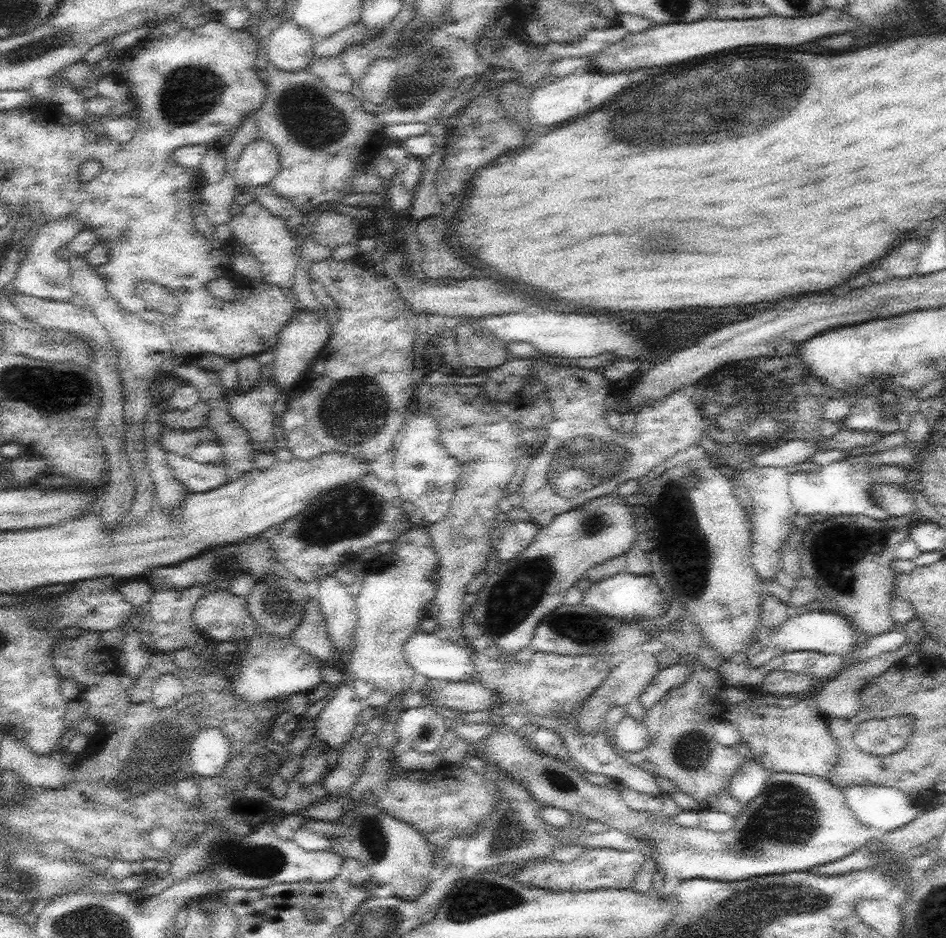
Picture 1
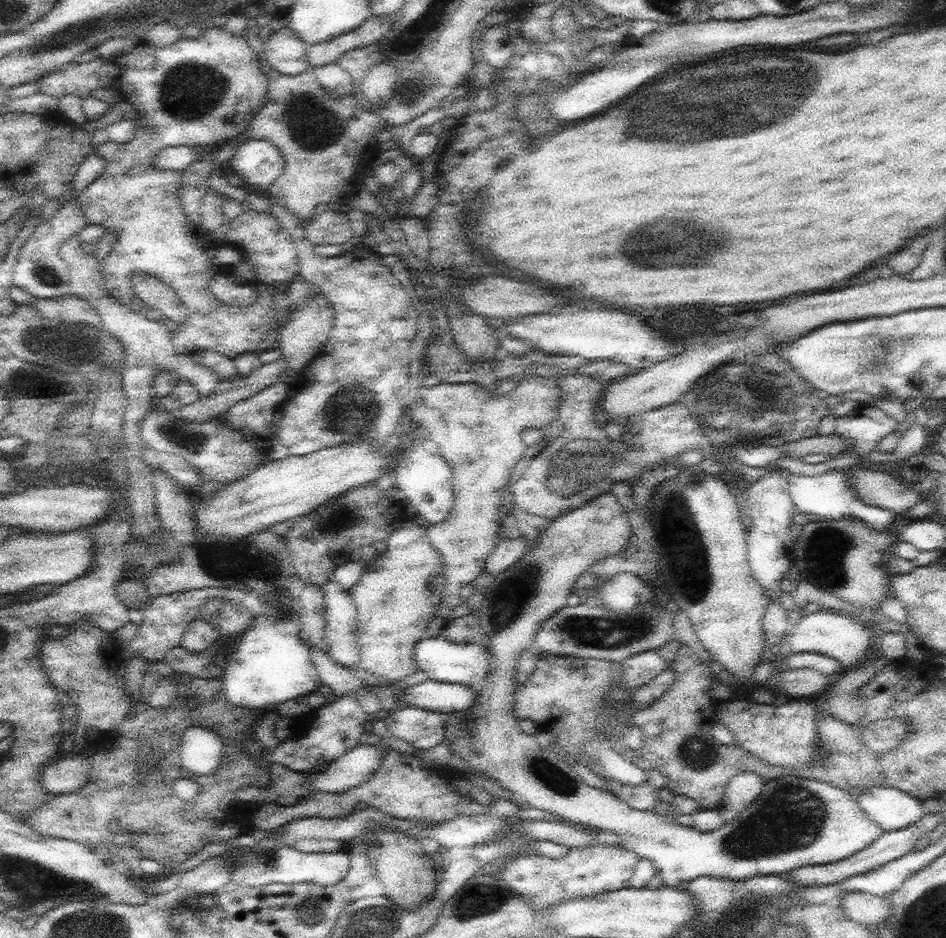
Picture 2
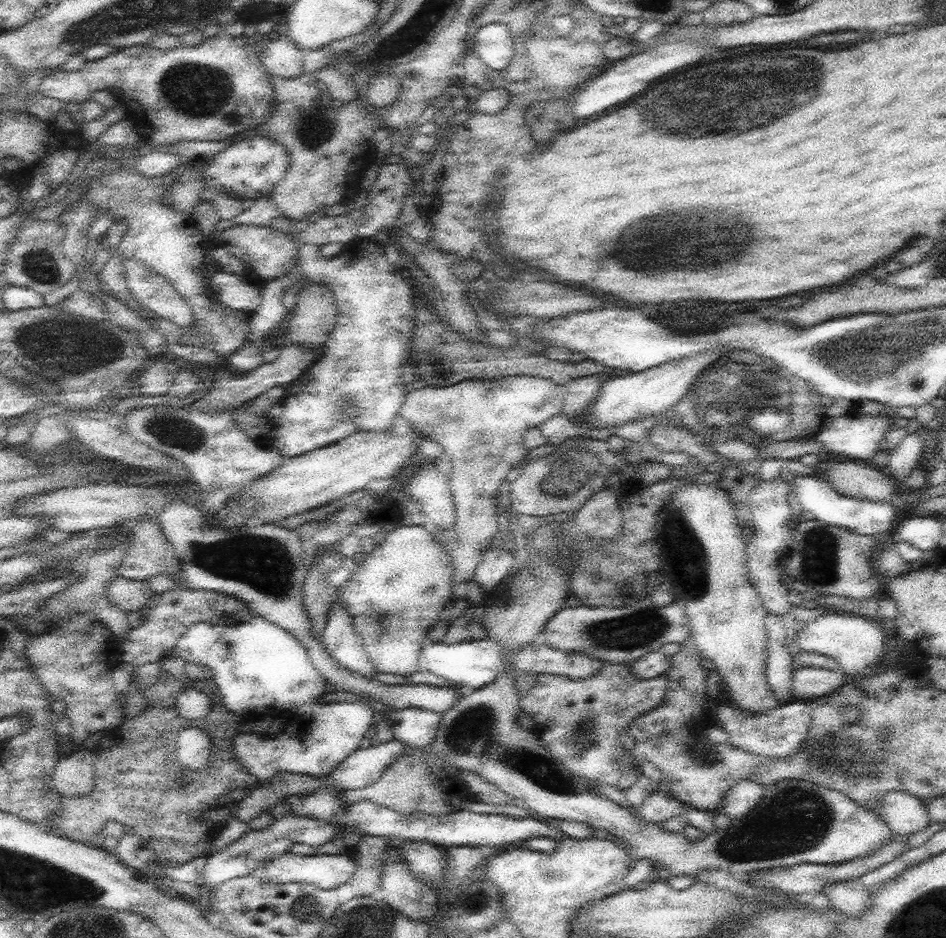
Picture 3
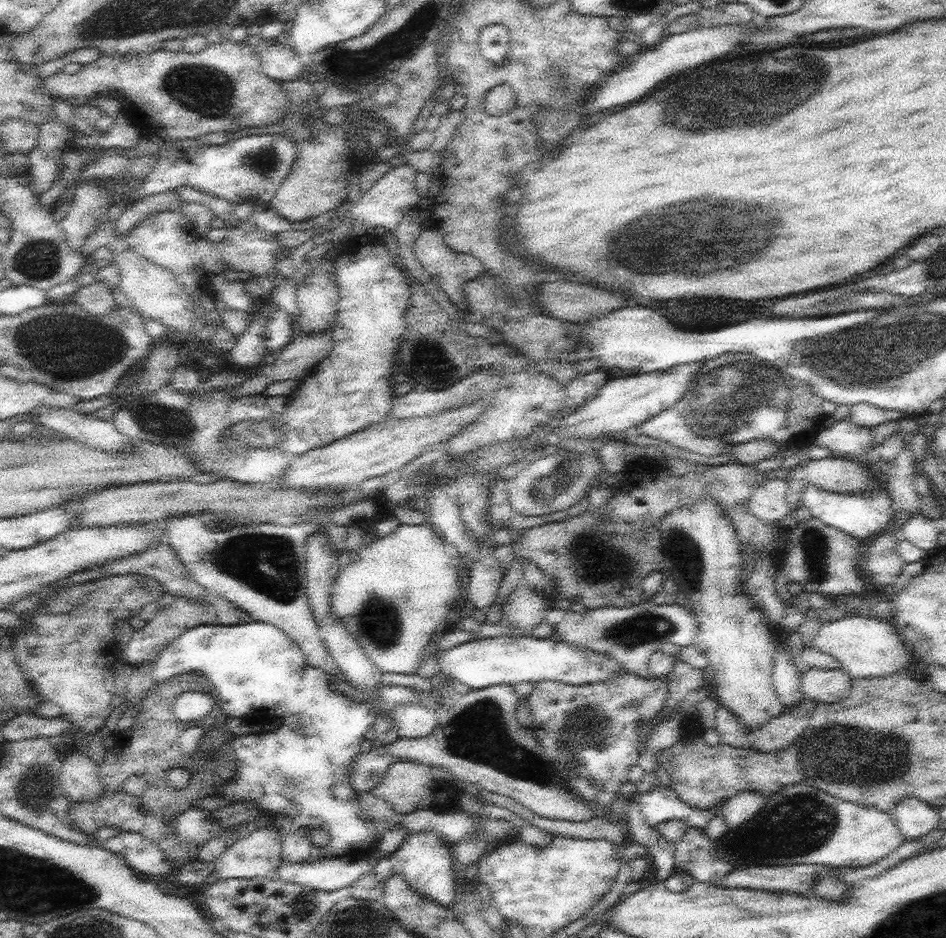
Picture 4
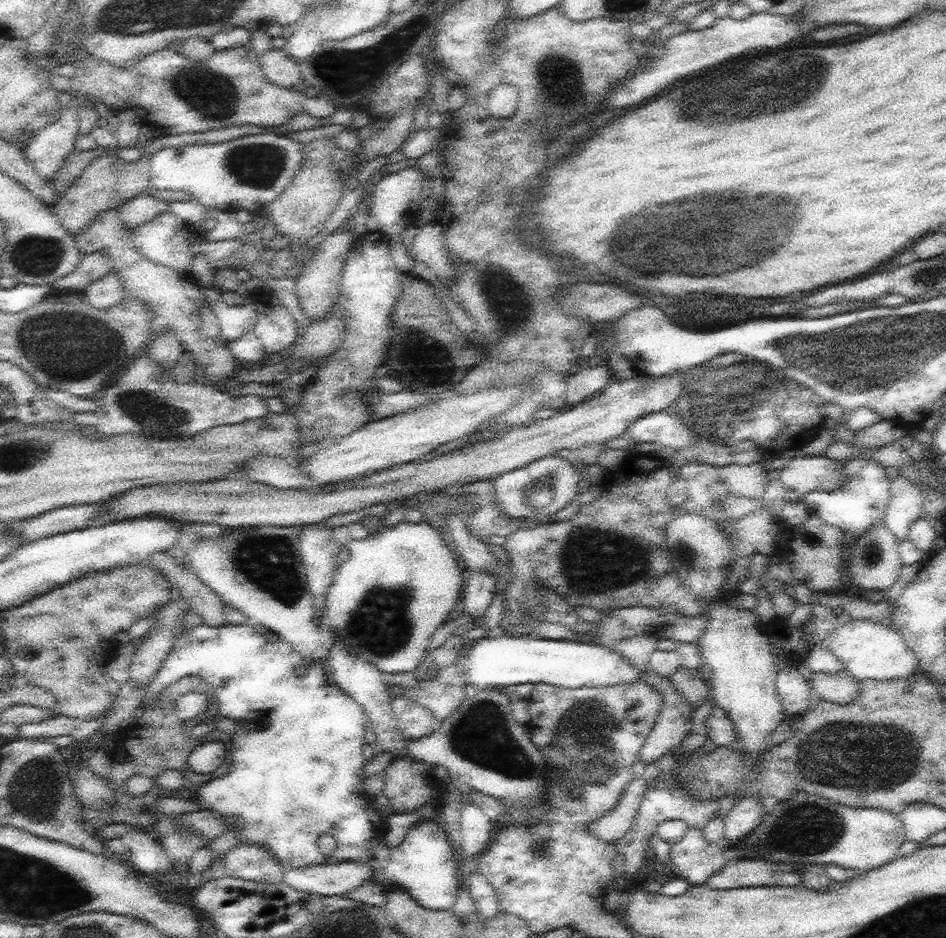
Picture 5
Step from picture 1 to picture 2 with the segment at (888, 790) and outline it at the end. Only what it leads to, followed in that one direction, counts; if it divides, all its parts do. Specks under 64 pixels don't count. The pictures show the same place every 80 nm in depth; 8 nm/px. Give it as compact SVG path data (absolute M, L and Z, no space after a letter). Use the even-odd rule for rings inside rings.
M875 786L855 797L860 808L882 830L898 831L924 817L922 801L905 790Z

